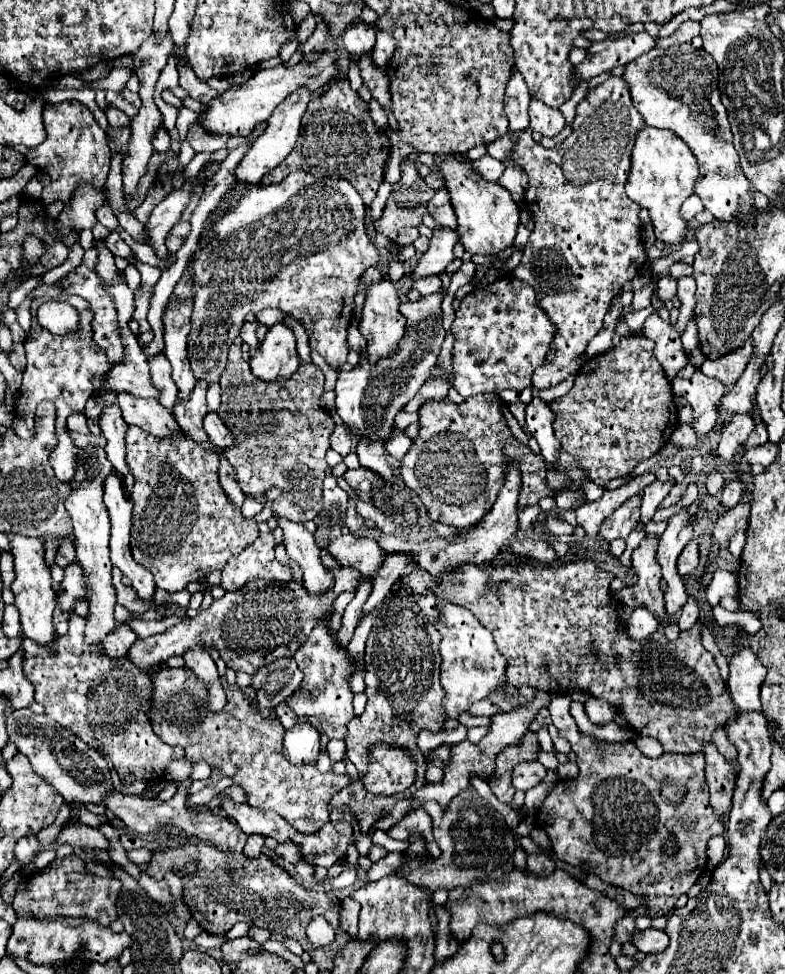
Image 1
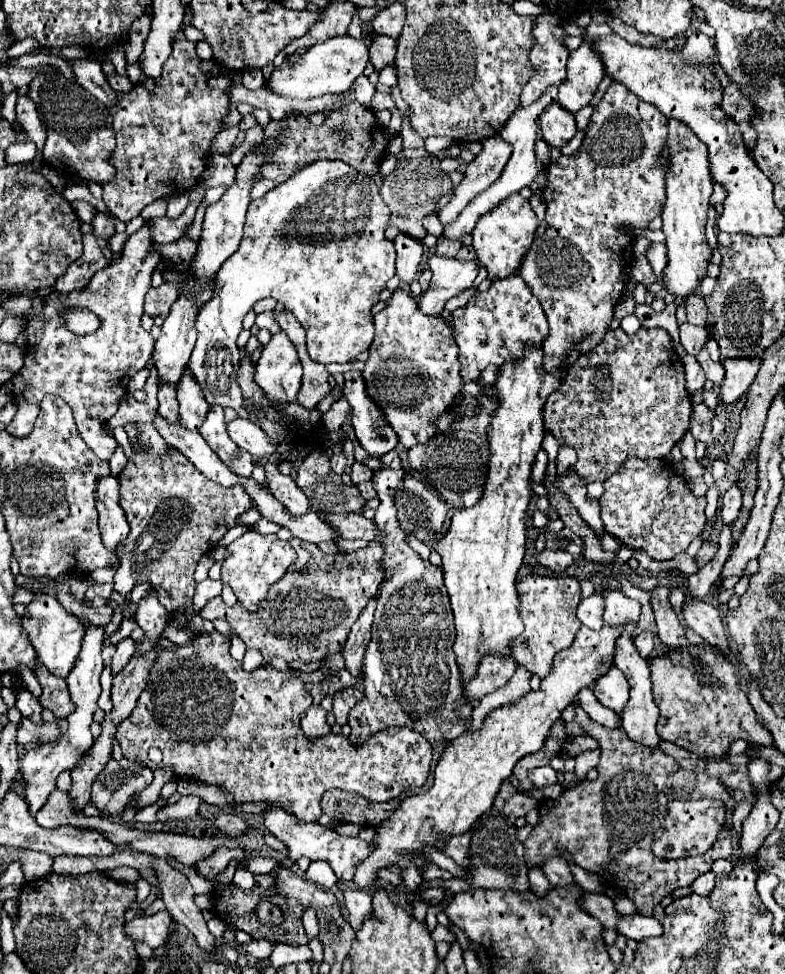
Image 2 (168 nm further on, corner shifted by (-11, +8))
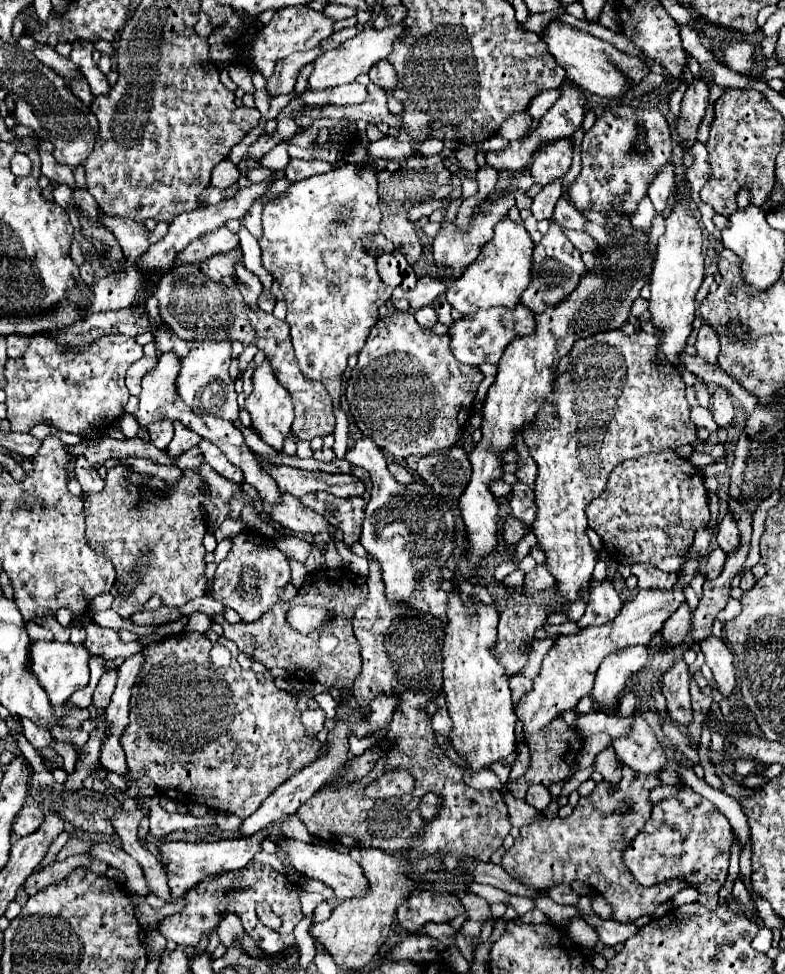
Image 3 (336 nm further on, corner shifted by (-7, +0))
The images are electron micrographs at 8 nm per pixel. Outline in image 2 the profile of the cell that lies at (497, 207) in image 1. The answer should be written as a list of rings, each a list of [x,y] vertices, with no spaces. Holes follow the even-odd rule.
[[[511,194],[509,200],[499,202],[495,208],[491,208],[487,214],[483,214],[473,230],[473,248],[477,252],[477,260],[487,266],[489,278],[505,278],[515,272],[515,268],[521,264],[523,256],[527,254],[533,234],[539,226],[539,220],[535,212],[529,206],[529,200],[525,200],[521,194]]]

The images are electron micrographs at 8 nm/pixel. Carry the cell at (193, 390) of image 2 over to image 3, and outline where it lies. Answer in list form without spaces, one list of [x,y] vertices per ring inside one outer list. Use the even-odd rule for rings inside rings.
[[[175,422],[175,436],[173,436],[171,444],[167,446],[167,454],[171,460],[175,460],[189,448],[197,446],[199,442],[201,442],[201,438],[197,434],[193,434],[191,430],[185,430],[185,426],[181,426],[181,422]]]

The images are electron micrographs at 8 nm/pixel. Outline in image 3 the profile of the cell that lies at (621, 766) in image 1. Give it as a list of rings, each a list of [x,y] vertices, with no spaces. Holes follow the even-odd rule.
[[[621,766],[621,770],[623,770],[623,778],[621,778],[621,782],[619,782],[619,786],[615,788],[615,790],[611,790],[609,786],[605,786],[605,790],[599,786],[591,796],[587,796],[587,798],[581,798],[579,802],[585,802],[585,804],[581,804],[583,806],[583,810],[587,810],[589,806],[593,806],[591,802],[595,802],[597,804],[597,814],[595,816],[581,816],[581,814],[571,814],[571,816],[567,816],[567,818],[541,818],[539,822],[535,822],[535,824],[529,824],[529,826],[523,826],[521,828],[521,834],[519,834],[519,838],[515,840],[515,844],[505,852],[505,856],[503,856],[503,862],[501,862],[501,866],[503,866],[503,870],[507,872],[507,874],[511,874],[513,878],[517,878],[519,882],[523,882],[523,884],[527,884],[527,886],[537,886],[537,888],[541,888],[541,890],[547,890],[549,886],[551,886],[551,880],[553,882],[557,882],[557,884],[569,884],[569,882],[573,882],[573,880],[583,880],[583,882],[587,882],[587,884],[591,884],[597,892],[601,892],[601,896],[611,904],[611,908],[613,908],[613,914],[611,914],[611,918],[613,920],[617,920],[617,922],[635,922],[639,916],[643,916],[643,914],[653,914],[655,912],[655,908],[659,906],[659,904],[663,904],[663,902],[669,902],[671,898],[673,898],[673,894],[677,894],[679,890],[683,890],[685,888],[685,882],[677,882],[677,880],[669,880],[667,884],[657,884],[657,886],[641,886],[635,878],[633,878],[633,874],[629,874],[629,870],[623,866],[623,862],[621,862],[621,854],[623,854],[623,850],[625,850],[625,846],[629,846],[629,842],[631,842],[631,838],[641,830],[641,826],[649,820],[649,814],[651,814],[651,804],[649,804],[649,792],[657,786],[657,784],[661,784],[659,780],[657,780],[657,776],[655,774],[649,774],[649,776],[645,776],[645,774],[633,774],[631,770],[625,770],[623,766]]]

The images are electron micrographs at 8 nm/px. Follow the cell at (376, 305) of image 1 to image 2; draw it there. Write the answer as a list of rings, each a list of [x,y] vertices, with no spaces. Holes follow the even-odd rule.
[[[403,288],[393,290],[385,308],[373,316],[373,324],[375,338],[363,368],[369,396],[381,404],[404,447],[410,449],[416,444],[424,444],[437,432],[437,414],[451,406],[463,386],[457,344],[451,338],[445,320],[423,314],[413,296]]]

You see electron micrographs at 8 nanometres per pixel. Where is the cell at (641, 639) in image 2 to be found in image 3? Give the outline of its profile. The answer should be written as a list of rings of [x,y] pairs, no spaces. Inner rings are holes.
[[[629,646],[625,650],[609,654],[597,670],[591,698],[597,700],[601,706],[613,704],[619,692],[625,688],[627,678],[639,672],[645,666],[645,662],[647,662],[645,646]]]

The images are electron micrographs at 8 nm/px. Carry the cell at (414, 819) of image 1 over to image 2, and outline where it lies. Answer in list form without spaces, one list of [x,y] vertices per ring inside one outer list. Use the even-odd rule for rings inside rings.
[[[465,832],[465,834],[451,836],[451,838],[445,842],[445,846],[443,846],[443,852],[445,852],[447,856],[451,856],[459,866],[461,866],[461,862],[465,862],[467,850],[469,850],[469,834],[467,834],[467,832]]]

